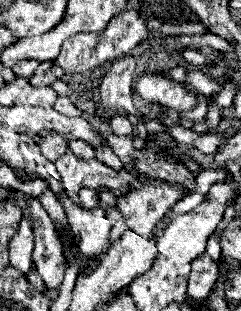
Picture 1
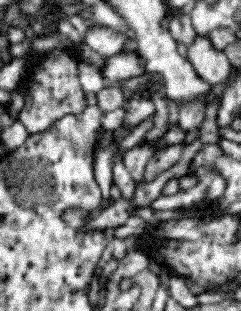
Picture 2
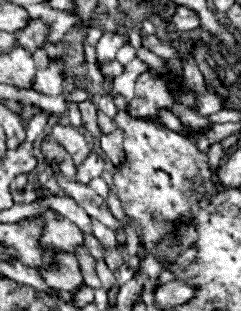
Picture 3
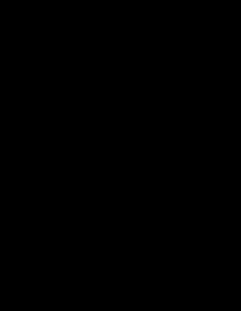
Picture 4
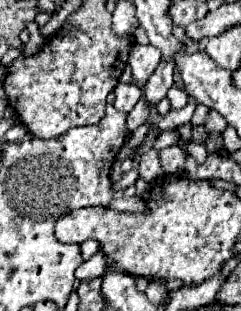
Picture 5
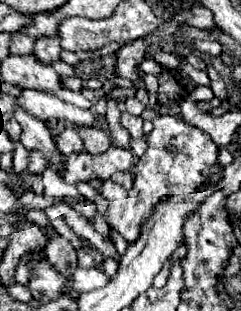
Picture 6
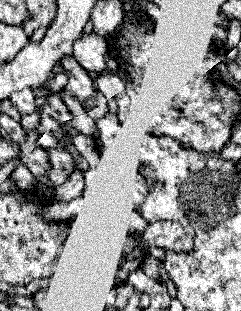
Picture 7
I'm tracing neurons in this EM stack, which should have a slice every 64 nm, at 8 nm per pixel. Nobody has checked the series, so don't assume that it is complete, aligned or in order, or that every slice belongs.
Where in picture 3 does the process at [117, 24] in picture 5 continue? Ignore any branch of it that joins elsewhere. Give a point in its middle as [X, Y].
[105, 49]

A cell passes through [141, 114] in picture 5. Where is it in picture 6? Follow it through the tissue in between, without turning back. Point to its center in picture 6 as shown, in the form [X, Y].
[133, 125]

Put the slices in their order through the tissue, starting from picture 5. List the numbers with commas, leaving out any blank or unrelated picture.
5, 7, 2, 3, 6, 1

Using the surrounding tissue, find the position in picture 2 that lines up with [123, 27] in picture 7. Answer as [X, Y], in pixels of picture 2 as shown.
[83, 43]

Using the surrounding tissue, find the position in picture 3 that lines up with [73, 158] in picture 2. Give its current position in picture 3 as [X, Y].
[148, 164]

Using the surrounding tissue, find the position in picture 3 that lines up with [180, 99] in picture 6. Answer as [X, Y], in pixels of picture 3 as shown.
[154, 104]

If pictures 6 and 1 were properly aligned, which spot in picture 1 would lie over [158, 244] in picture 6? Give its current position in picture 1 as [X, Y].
[188, 251]

